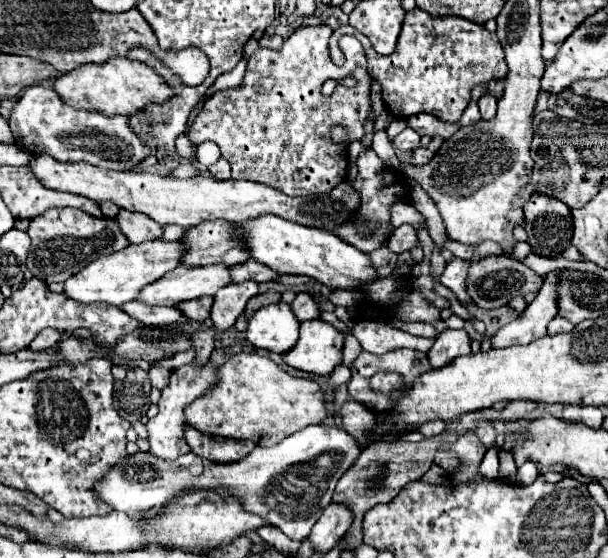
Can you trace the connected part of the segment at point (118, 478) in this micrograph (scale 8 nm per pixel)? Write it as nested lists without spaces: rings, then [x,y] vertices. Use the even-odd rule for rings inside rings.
[[[314,424],[306,426],[306,430],[300,430],[288,438],[284,438],[280,444],[272,448],[256,446],[246,458],[232,464],[218,464],[218,462],[206,462],[204,458],[198,458],[196,454],[184,454],[176,460],[160,460],[150,456],[148,452],[136,452],[132,456],[124,456],[116,466],[108,470],[108,474],[94,484],[94,496],[102,502],[110,504],[114,510],[126,512],[130,516],[150,510],[154,506],[162,506],[166,498],[172,498],[174,494],[180,494],[182,490],[188,490],[190,486],[214,486],[214,490],[226,490],[224,494],[242,494],[242,502],[248,504],[248,510],[266,514],[270,522],[274,522],[276,528],[280,528],[288,538],[292,540],[304,540],[314,522],[320,518],[324,508],[332,502],[332,492],[338,482],[338,478],[356,462],[360,454],[358,440],[348,434],[340,426],[326,426],[326,424]]]

